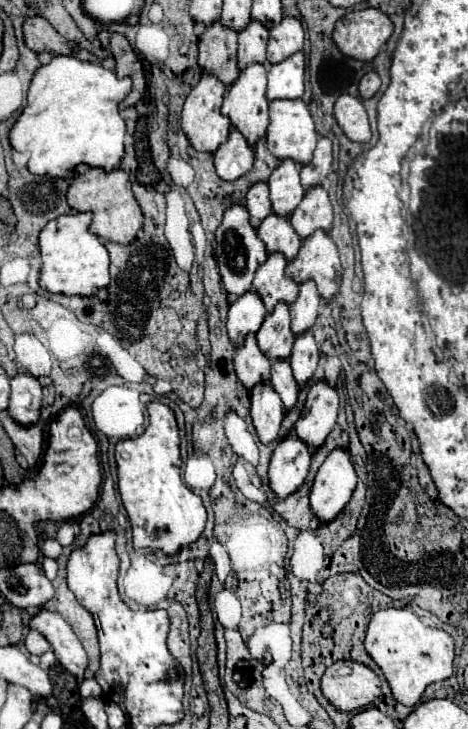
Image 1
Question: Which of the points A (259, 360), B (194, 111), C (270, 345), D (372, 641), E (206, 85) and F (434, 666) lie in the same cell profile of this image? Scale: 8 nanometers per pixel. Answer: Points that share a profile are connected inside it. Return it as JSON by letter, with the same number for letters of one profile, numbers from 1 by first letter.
{"A":1,"B":2,"C":3,"D":4,"E":2,"F":4}

